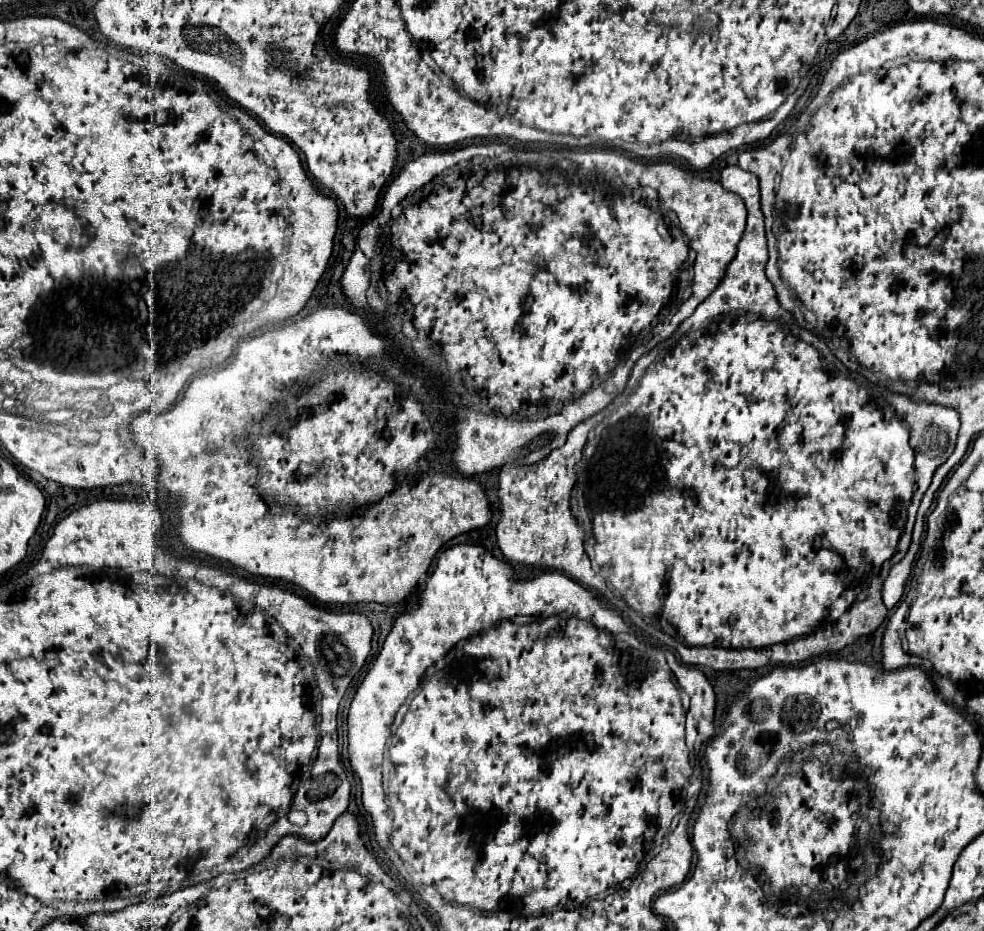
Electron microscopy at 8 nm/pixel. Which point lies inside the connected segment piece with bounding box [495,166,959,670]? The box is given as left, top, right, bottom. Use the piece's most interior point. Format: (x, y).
(761, 523)

